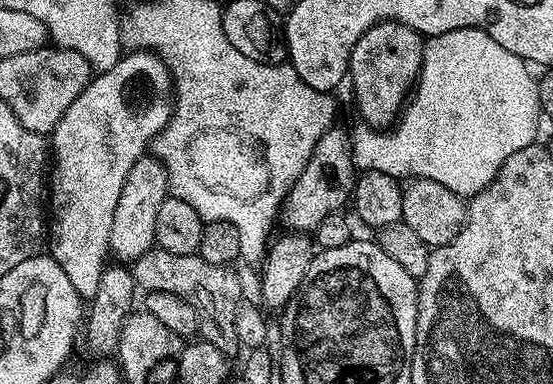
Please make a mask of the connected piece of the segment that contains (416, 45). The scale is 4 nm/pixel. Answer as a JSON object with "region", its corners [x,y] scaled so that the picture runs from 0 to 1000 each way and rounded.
{"region":[[[689,57],[656,94],[631,148],[629,201],[638,203],[651,315],[676,333],[702,333],[718,315],[761,193],[761,148],[769,122],[763,91],[720,57]]]}

